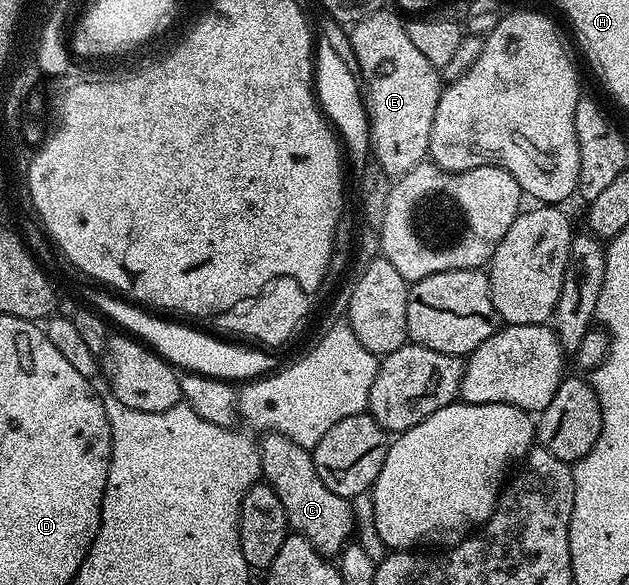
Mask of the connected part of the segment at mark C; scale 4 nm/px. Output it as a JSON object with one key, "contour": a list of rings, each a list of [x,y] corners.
{"contour":[[[276,430],[259,441],[260,470],[263,479],[278,494],[286,510],[289,529],[297,536],[304,536],[323,556],[335,557],[345,544],[353,539],[352,527],[356,516],[352,513],[349,497],[326,490],[322,478],[314,470],[309,449],[298,446],[283,431]]]}

